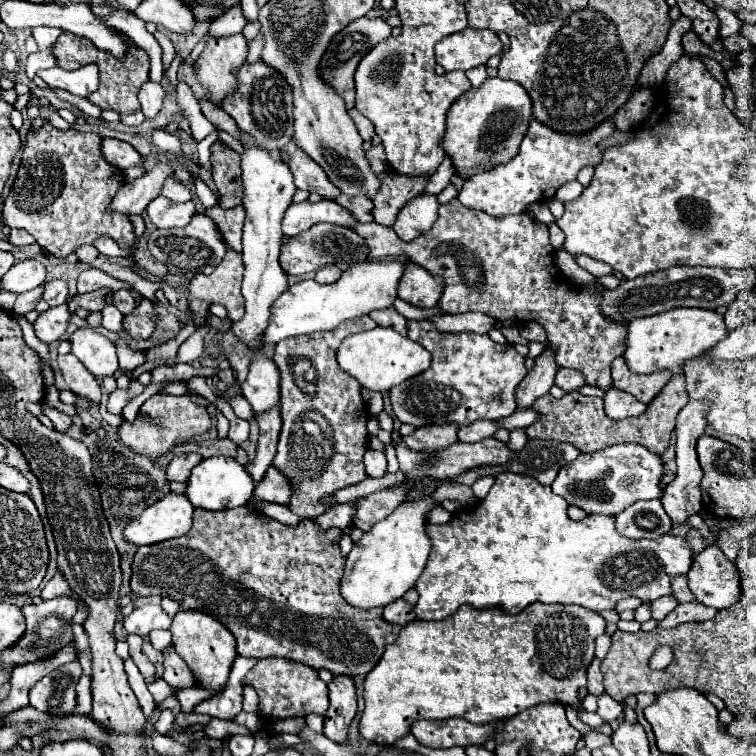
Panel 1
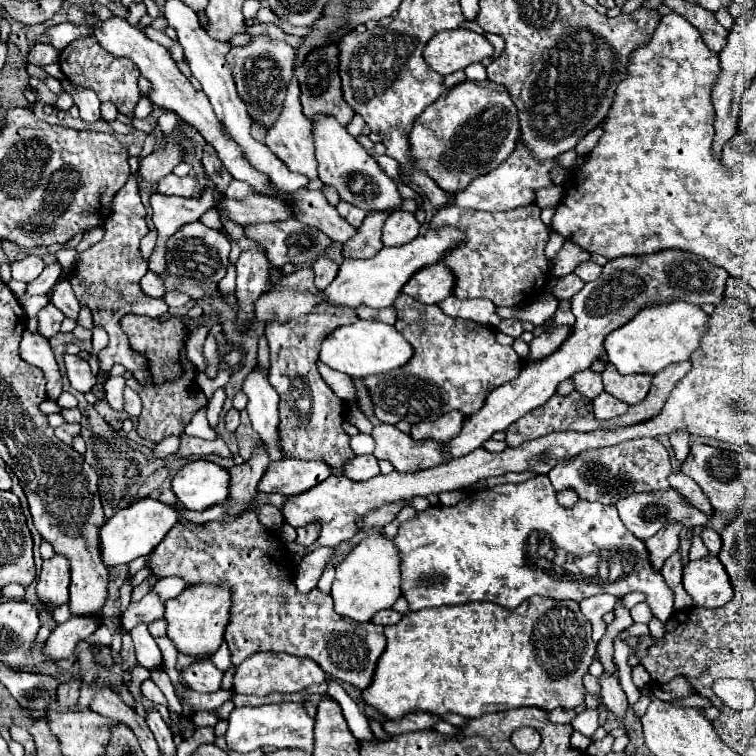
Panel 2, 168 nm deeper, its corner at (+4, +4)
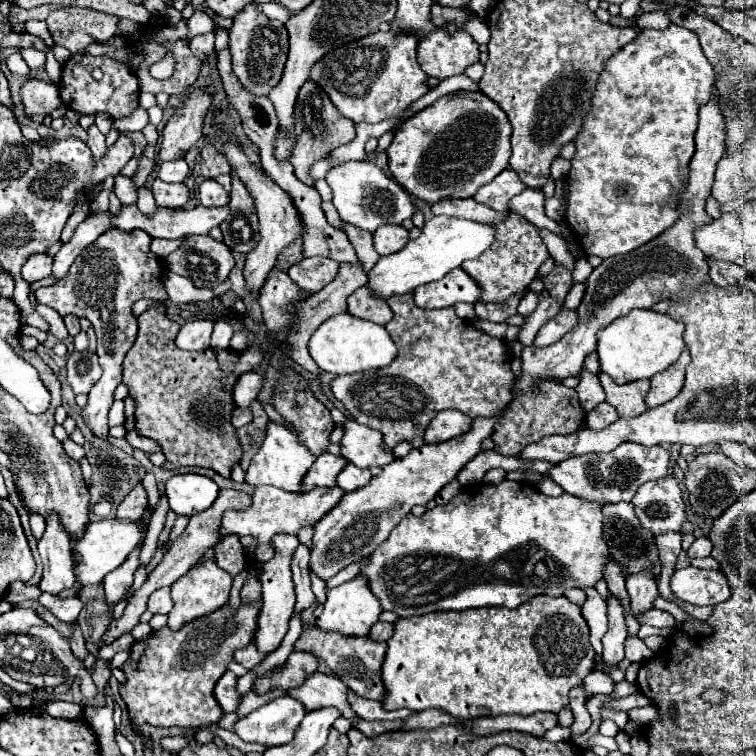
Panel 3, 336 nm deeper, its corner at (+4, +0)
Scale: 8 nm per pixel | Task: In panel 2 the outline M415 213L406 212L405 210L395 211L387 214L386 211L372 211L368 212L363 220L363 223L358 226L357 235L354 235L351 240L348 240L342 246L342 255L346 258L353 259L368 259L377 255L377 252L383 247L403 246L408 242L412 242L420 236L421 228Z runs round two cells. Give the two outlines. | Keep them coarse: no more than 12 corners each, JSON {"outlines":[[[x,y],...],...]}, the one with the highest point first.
{"outlines":[[[390,213],[383,225],[382,244],[396,247],[420,236],[415,213]],[[386,211],[368,212],[342,246],[346,258],[368,259],[384,247]]]}

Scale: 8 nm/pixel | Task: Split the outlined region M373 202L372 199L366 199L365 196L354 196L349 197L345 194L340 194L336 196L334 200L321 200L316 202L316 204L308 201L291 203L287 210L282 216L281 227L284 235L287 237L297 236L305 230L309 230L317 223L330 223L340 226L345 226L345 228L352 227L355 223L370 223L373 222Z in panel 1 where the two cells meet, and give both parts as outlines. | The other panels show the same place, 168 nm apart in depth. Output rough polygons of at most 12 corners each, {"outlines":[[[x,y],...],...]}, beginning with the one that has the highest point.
{"outlines":[[[342,193],[335,201],[358,223],[374,221],[372,199]],[[334,200],[291,203],[282,216],[287,237],[317,223],[358,223]]]}

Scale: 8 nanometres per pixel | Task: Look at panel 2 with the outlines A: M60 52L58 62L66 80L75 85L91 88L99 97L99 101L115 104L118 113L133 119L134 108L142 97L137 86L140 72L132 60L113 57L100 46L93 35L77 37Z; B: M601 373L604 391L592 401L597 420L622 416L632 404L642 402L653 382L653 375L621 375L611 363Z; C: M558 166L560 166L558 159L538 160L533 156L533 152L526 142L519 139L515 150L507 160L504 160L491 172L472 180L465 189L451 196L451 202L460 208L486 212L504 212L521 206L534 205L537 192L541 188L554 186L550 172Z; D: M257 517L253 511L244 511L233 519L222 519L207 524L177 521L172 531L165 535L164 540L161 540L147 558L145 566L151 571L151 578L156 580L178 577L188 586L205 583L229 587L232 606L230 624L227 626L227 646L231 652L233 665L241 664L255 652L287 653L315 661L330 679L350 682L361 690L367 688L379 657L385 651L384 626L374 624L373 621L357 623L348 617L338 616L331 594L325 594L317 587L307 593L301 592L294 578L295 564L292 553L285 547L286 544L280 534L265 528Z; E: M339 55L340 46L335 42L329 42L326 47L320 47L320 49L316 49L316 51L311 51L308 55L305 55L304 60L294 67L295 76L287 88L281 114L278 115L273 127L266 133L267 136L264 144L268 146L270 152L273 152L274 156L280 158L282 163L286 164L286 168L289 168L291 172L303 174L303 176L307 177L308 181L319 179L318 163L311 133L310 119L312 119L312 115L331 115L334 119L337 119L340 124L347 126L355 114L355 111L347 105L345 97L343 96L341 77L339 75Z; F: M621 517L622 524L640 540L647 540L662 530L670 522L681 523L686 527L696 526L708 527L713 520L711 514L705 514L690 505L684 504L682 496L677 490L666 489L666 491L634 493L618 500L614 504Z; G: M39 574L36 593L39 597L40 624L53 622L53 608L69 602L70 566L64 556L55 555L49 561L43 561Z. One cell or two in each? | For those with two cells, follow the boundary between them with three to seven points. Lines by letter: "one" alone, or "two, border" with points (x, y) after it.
A: one
B: two, border (604, 391), (617, 398), (630, 404)
C: one
D: one
E: two, border (295, 76), (299, 86), (301, 110), (309, 119)
F: one
G: one

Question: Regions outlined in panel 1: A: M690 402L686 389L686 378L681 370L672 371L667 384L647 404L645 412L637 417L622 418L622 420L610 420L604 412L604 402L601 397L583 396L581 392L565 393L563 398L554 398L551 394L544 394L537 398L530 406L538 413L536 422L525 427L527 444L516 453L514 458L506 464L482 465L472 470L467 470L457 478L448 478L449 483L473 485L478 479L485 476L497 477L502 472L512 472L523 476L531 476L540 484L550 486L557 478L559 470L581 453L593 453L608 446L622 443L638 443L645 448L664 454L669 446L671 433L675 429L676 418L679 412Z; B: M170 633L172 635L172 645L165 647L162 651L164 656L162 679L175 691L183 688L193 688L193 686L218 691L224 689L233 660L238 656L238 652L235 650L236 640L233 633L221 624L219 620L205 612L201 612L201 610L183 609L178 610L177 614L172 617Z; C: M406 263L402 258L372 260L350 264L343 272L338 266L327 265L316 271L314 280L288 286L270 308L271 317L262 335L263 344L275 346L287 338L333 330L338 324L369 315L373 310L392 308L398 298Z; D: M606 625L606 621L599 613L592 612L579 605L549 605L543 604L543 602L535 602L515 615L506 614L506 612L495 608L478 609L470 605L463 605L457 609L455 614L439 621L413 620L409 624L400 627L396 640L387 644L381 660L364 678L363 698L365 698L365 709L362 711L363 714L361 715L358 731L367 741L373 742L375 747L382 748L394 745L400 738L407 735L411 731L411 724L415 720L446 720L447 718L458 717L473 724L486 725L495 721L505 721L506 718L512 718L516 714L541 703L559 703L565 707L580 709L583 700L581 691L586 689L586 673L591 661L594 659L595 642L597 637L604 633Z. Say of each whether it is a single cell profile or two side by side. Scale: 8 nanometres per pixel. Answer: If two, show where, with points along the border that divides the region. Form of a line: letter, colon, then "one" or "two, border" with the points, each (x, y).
A: two, border (528, 439), (559, 439), (571, 443), (582, 452)
B: two, border (173, 645), (176, 653), (188, 665), (200, 686)
C: two, border (342, 272), (330, 284), (320, 284), (314, 280)
D: one

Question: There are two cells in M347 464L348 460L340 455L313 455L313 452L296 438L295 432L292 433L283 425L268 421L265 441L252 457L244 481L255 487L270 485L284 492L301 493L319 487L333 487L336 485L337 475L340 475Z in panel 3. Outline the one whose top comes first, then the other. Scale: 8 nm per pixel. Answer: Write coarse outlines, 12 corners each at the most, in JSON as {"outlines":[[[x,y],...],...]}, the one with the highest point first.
{"outlines":[[[283,425],[266,437],[245,473],[251,486],[301,493],[317,460]],[[320,454],[303,477],[302,491],[336,485],[348,460]]]}

